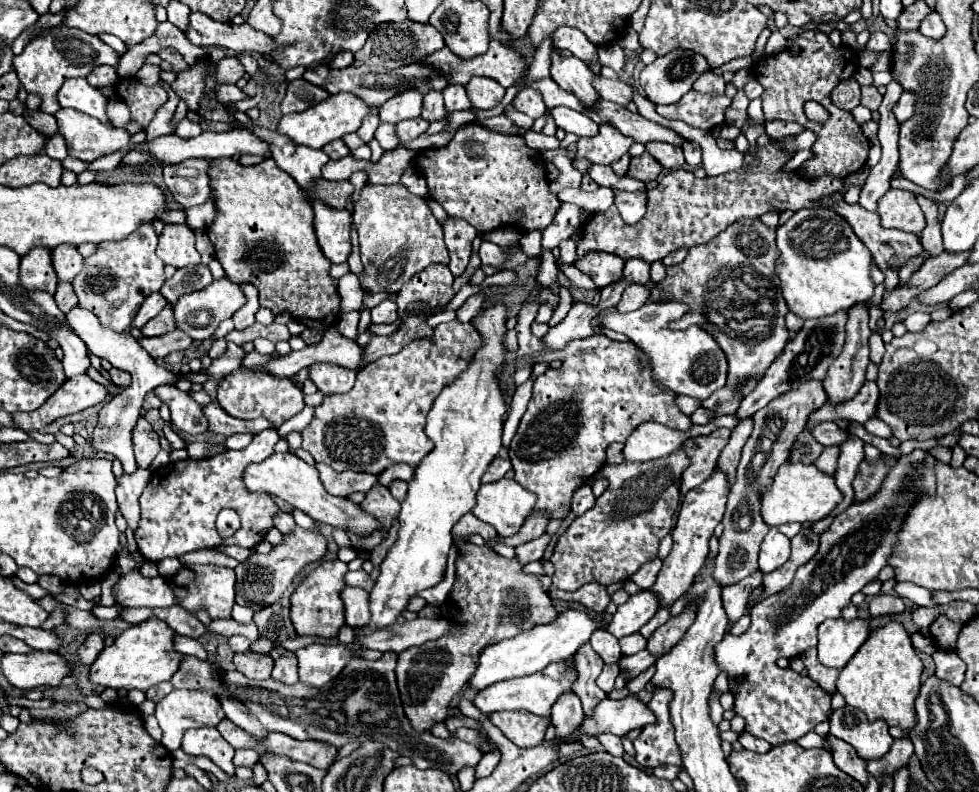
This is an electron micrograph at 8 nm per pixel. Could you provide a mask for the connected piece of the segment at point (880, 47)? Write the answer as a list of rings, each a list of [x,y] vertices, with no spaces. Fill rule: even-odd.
[[[877,31],[871,35],[869,43],[865,49],[873,49],[873,51],[891,51],[891,41],[883,31]]]

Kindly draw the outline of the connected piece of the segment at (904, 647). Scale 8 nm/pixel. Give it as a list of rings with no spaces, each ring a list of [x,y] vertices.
[[[889,623],[861,645],[861,651],[841,669],[837,679],[837,691],[845,697],[845,703],[861,709],[869,721],[885,719],[889,727],[901,727],[909,731],[915,727],[915,699],[919,695],[919,677],[923,673],[923,663],[917,657],[911,637],[899,623]]]

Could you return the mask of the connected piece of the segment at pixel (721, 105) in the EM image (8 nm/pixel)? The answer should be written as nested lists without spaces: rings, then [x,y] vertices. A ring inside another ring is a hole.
[[[691,89],[681,103],[673,107],[659,105],[657,113],[667,119],[681,119],[691,127],[713,131],[717,125],[725,123],[725,111],[729,105],[731,99],[727,95],[705,95]]]

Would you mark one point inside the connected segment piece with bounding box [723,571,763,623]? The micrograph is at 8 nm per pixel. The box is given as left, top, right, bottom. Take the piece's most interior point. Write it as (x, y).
(735, 597)

